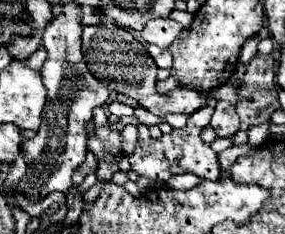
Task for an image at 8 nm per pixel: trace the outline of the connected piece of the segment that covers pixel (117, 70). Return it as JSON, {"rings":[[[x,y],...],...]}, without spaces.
{"rings":[[[104,21],[100,25],[84,27],[82,31],[82,55],[90,69],[90,73],[102,81],[108,89],[116,93],[124,93],[132,97],[140,107],[148,109],[154,115],[168,115],[168,113],[186,113],[192,115],[194,111],[206,107],[208,99],[202,93],[194,93],[194,89],[174,89],[166,95],[156,91],[156,71],[154,61],[146,57],[146,49],[142,43],[134,39],[128,29],[114,25],[112,21]]]}

